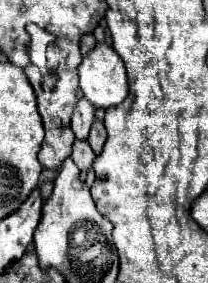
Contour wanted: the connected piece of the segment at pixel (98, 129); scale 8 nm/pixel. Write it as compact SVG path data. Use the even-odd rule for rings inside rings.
M95 120L95 122L93 122L93 128L91 128L91 134L89 134L89 138L87 138L87 142L89 142L91 148L95 150L95 154L101 152L103 144L105 144L105 138L107 138L107 132L105 132L103 122L101 122L101 120Z

